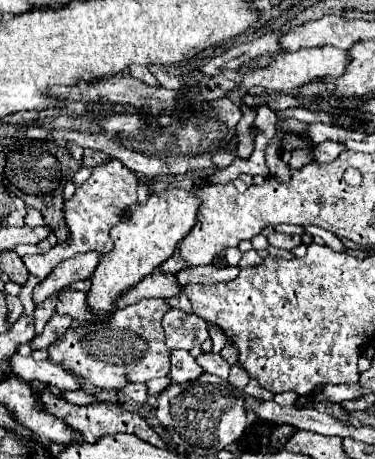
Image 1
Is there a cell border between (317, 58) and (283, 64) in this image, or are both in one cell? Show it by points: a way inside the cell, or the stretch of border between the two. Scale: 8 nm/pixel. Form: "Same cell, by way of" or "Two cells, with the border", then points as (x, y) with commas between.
Same cell, by way of (300, 61)

